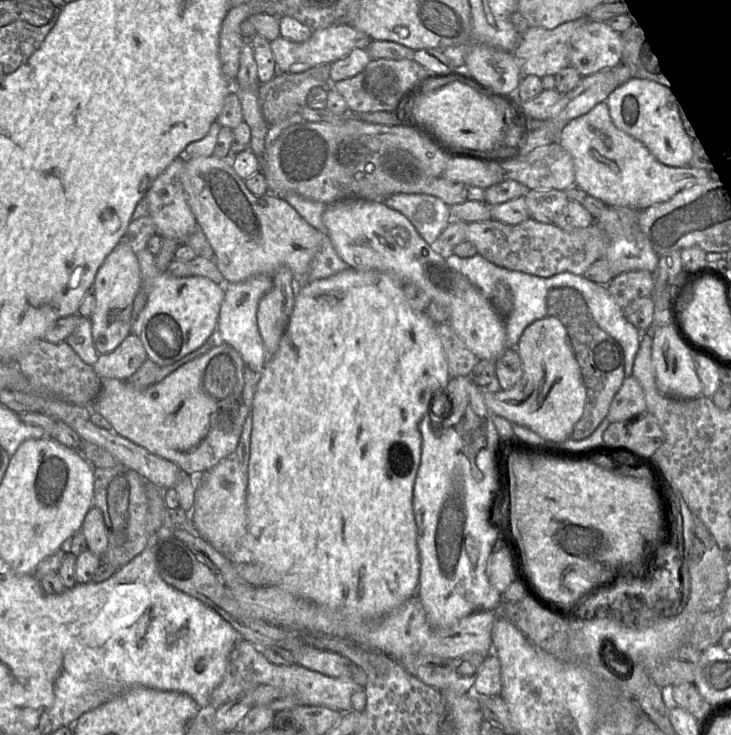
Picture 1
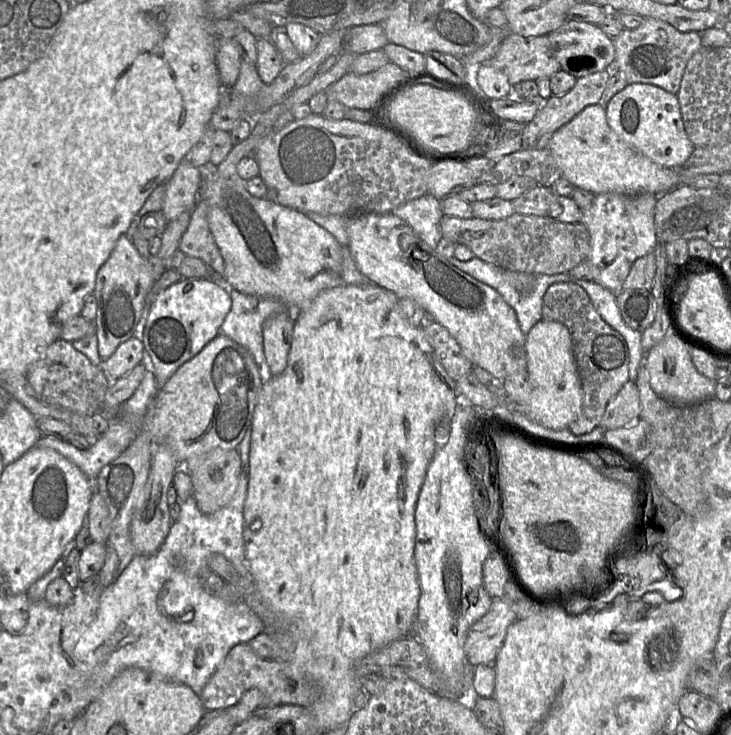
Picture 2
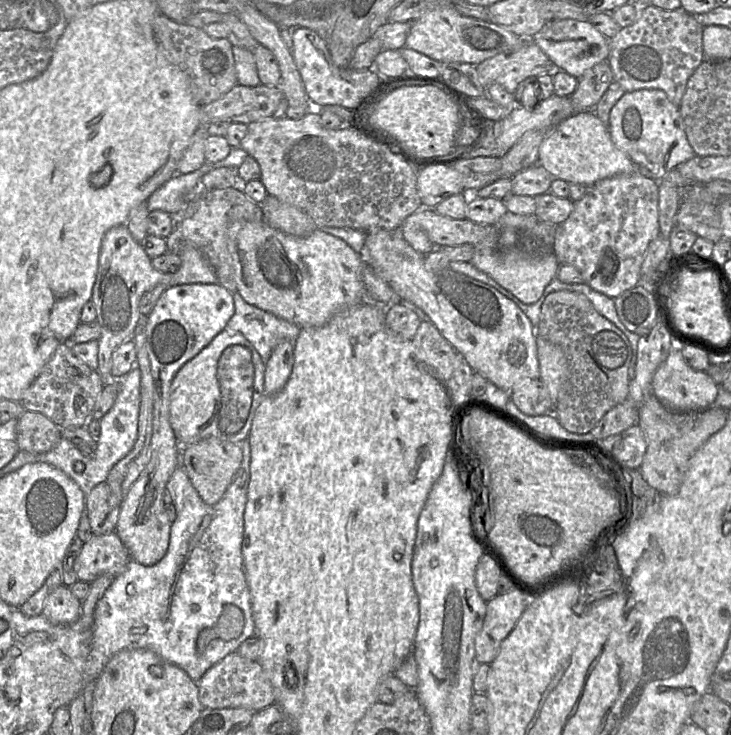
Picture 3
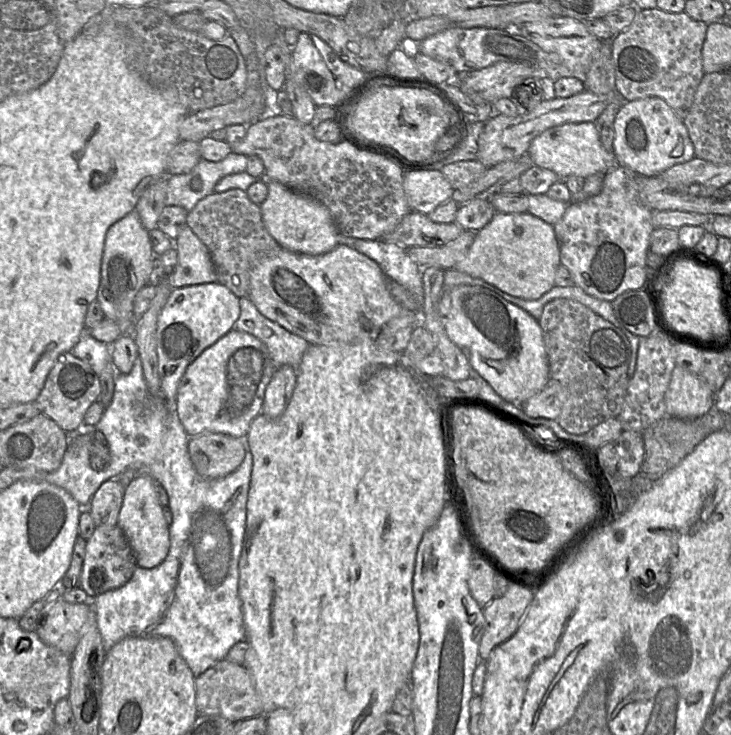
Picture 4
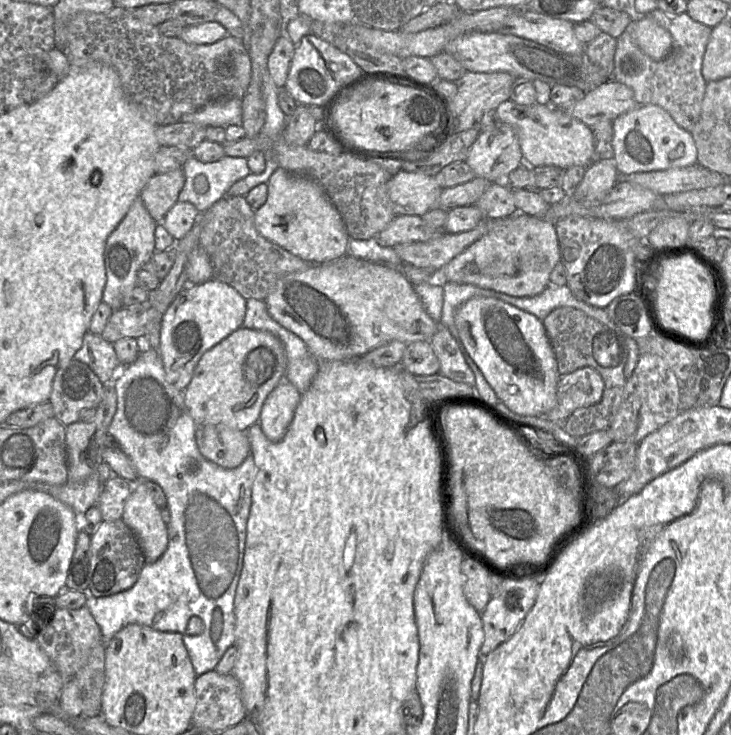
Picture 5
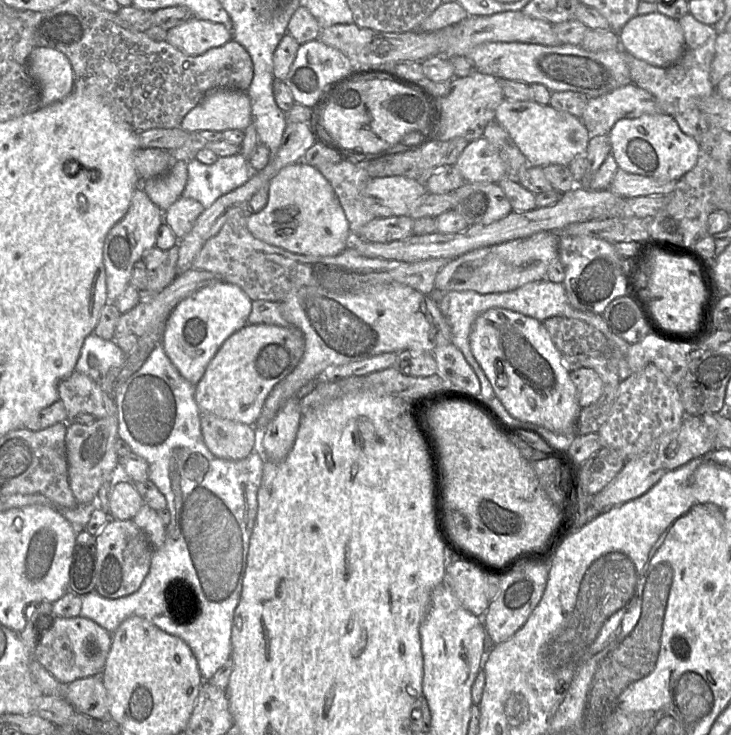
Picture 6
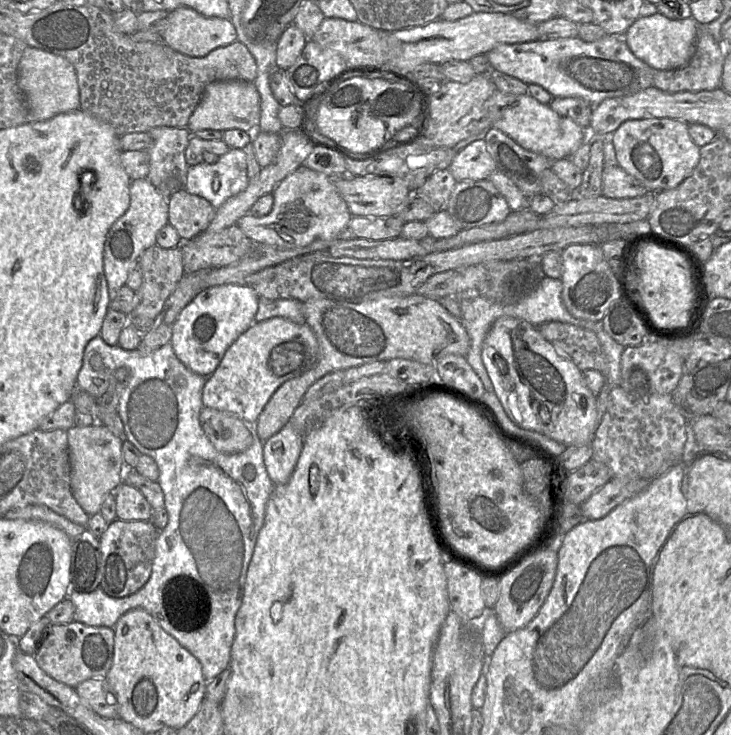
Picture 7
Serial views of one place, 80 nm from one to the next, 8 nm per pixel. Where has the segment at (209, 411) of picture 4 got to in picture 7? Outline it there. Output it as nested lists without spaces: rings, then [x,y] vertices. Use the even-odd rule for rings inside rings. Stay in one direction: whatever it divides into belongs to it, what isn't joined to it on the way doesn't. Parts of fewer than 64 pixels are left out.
[[[283,317],[254,322],[227,349],[216,370],[207,378],[202,390],[203,406],[226,411],[242,421],[257,422],[259,415],[273,393],[287,380],[310,370],[318,359],[318,342],[307,324],[297,324]]]

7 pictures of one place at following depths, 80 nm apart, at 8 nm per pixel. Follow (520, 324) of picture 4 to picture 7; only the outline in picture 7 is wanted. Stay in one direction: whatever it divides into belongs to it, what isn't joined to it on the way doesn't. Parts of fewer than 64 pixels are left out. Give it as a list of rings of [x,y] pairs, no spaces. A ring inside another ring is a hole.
[[[502,316],[498,318],[493,323],[492,327],[490,328],[484,339],[481,357],[494,387],[494,392],[498,397],[504,411],[506,412],[508,417],[520,428],[538,432],[557,442],[564,444],[566,447],[591,445],[591,442],[595,435],[595,431],[600,423],[599,411],[597,408],[597,396],[594,395],[587,387],[582,376],[582,371],[568,357],[563,357],[562,355],[560,355],[557,349],[542,337],[537,329],[537,326],[534,326],[522,319],[517,319],[509,316]]]

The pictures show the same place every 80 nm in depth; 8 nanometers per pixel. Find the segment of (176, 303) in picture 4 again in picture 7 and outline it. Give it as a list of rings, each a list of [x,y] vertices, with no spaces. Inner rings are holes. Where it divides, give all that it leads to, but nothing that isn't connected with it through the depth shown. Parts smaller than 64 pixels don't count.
[[[222,284],[201,291],[174,323],[170,343],[178,359],[191,371],[209,377],[227,349],[255,322],[258,299],[258,294],[248,285]]]

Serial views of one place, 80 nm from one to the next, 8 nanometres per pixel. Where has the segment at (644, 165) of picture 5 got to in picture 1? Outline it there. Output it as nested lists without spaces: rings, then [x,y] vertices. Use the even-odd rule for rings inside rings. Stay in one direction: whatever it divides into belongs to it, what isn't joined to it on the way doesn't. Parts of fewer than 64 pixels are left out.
[[[631,77],[610,93],[606,103],[615,126],[643,143],[661,163],[672,167],[689,165],[694,155],[695,136],[684,120],[677,88]]]

